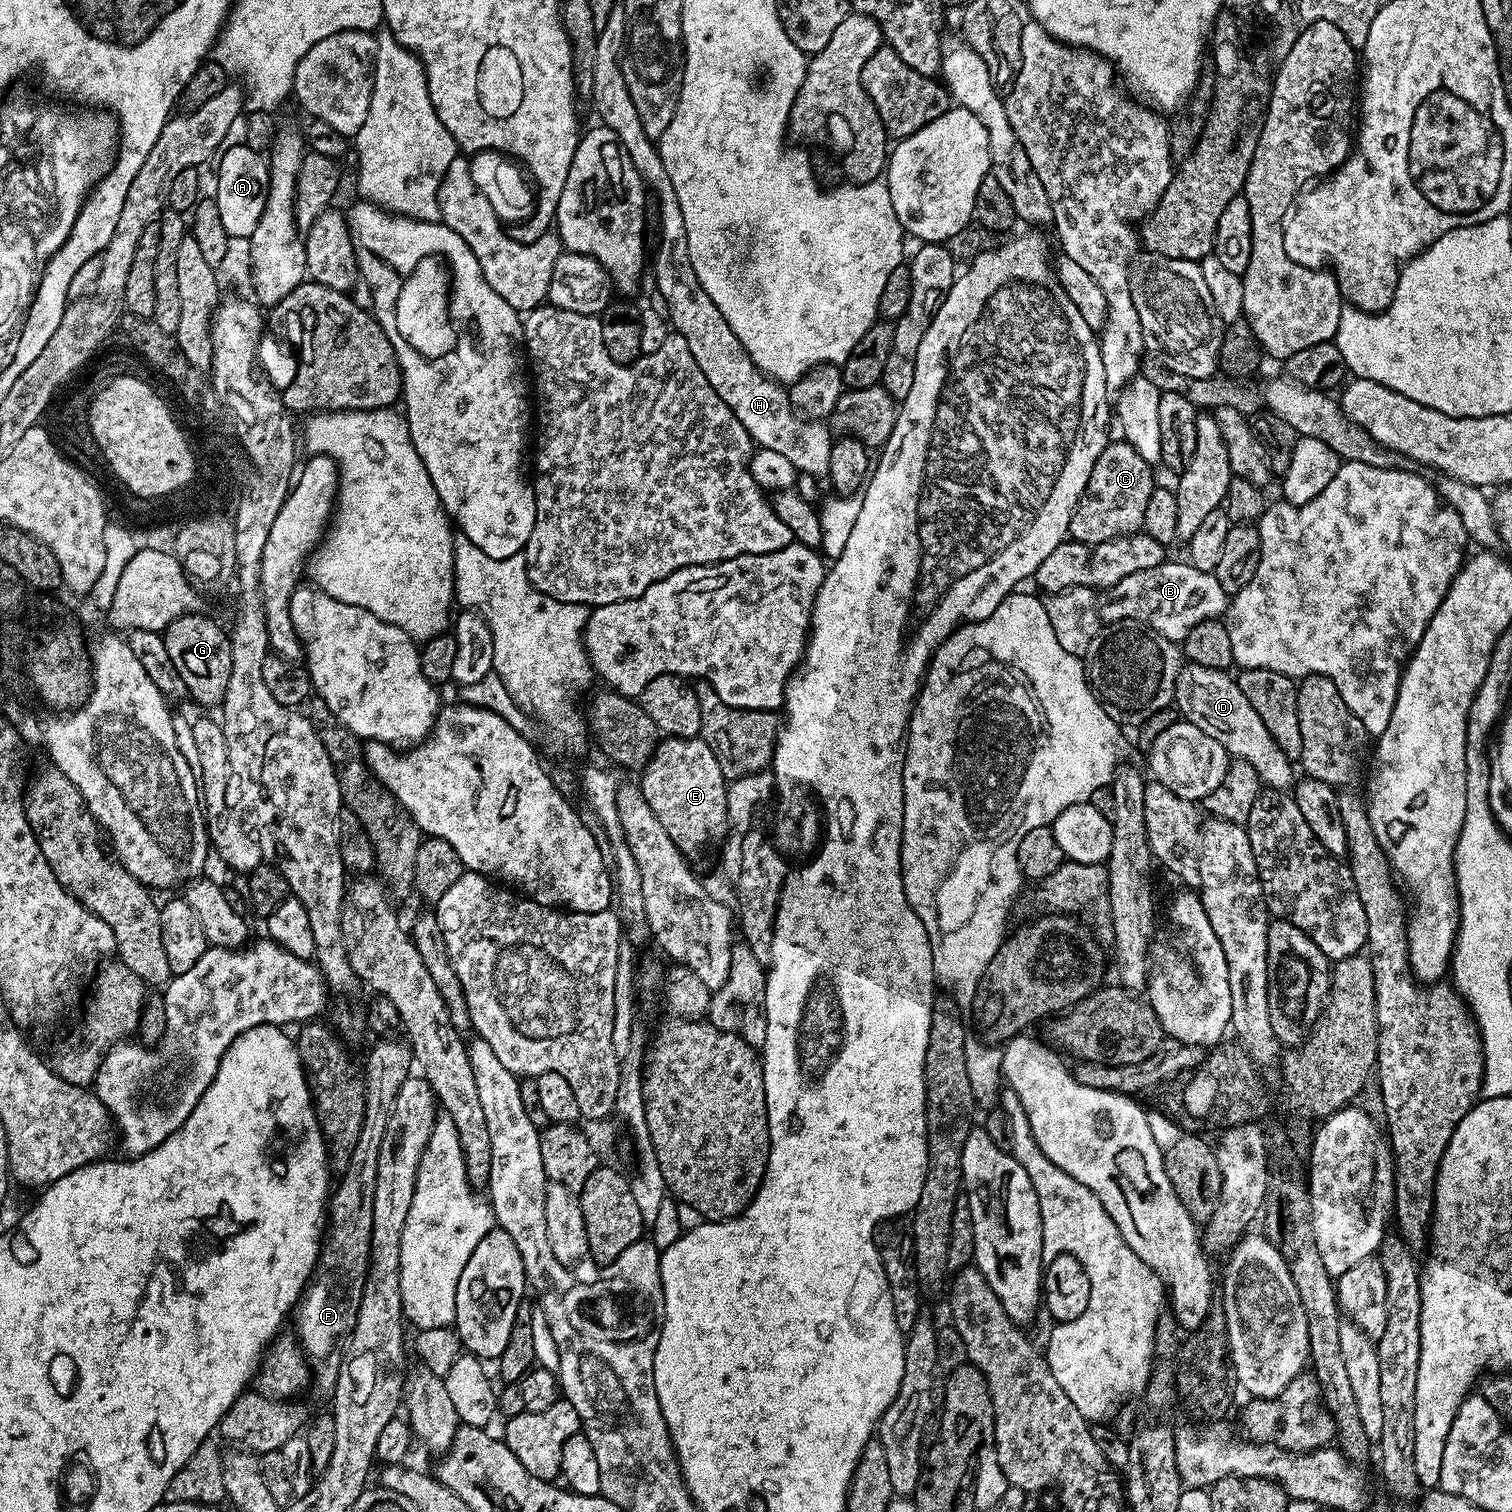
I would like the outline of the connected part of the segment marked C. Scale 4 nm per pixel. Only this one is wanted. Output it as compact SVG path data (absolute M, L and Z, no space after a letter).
M1117 438L1109 442L1102 454L1098 454L1086 490L1072 511L1068 536L1080 544L1094 545L1141 531L1146 518L1146 502L1150 502L1154 487L1152 472L1153 465L1148 464L1127 440Z

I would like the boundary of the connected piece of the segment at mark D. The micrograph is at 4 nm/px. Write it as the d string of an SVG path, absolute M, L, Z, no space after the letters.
M1194 663L1183 665L1177 677L1173 703L1181 719L1221 743L1231 757L1250 762L1265 787L1289 791L1295 785L1295 767L1274 742L1262 718L1247 701L1246 694L1242 693L1242 688L1231 673Z

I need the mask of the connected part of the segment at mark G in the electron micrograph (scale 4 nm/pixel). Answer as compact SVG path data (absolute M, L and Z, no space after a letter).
M189 614L170 622L162 635L165 646L178 674L186 684L188 696L196 699L204 708L223 705L226 686L230 682L229 633L224 632L208 616Z

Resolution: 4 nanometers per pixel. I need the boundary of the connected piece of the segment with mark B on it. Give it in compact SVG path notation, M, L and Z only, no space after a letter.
M1165 560L1150 570L1138 570L1138 574L1130 574L1130 578L1122 578L1122 582L1103 589L1096 601L1096 609L1104 624L1137 620L1149 624L1170 640L1182 642L1198 623L1219 619L1229 603L1230 598L1219 585L1215 573L1200 571L1186 560Z

